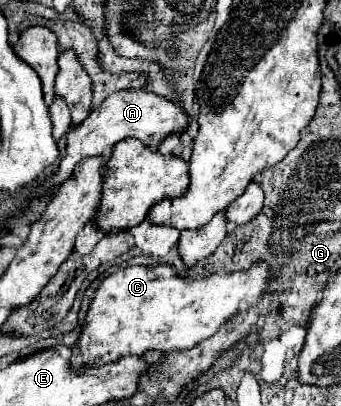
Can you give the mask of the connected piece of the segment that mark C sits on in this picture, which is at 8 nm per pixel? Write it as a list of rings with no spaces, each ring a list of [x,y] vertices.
[[[259,263],[249,271],[217,273],[217,275],[207,275],[205,279],[181,279],[175,273],[171,273],[169,265],[119,269],[117,273],[105,277],[103,283],[99,285],[89,305],[85,323],[81,327],[81,335],[73,345],[73,355],[69,365],[73,367],[75,373],[81,373],[87,367],[103,367],[127,355],[141,357],[147,351],[167,353],[167,351],[193,349],[197,343],[211,337],[235,313],[251,305],[257,305],[267,289],[269,283],[267,275],[269,275],[269,267],[265,267],[265,263]]]

